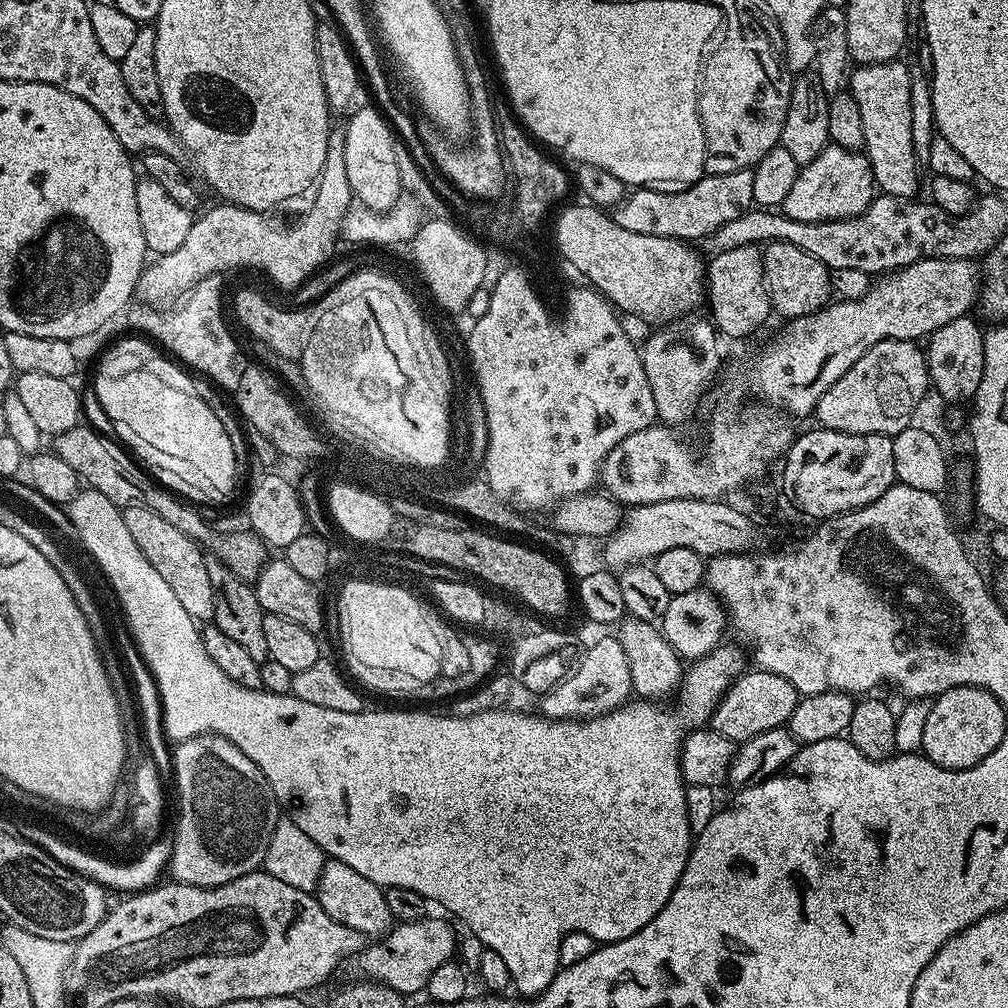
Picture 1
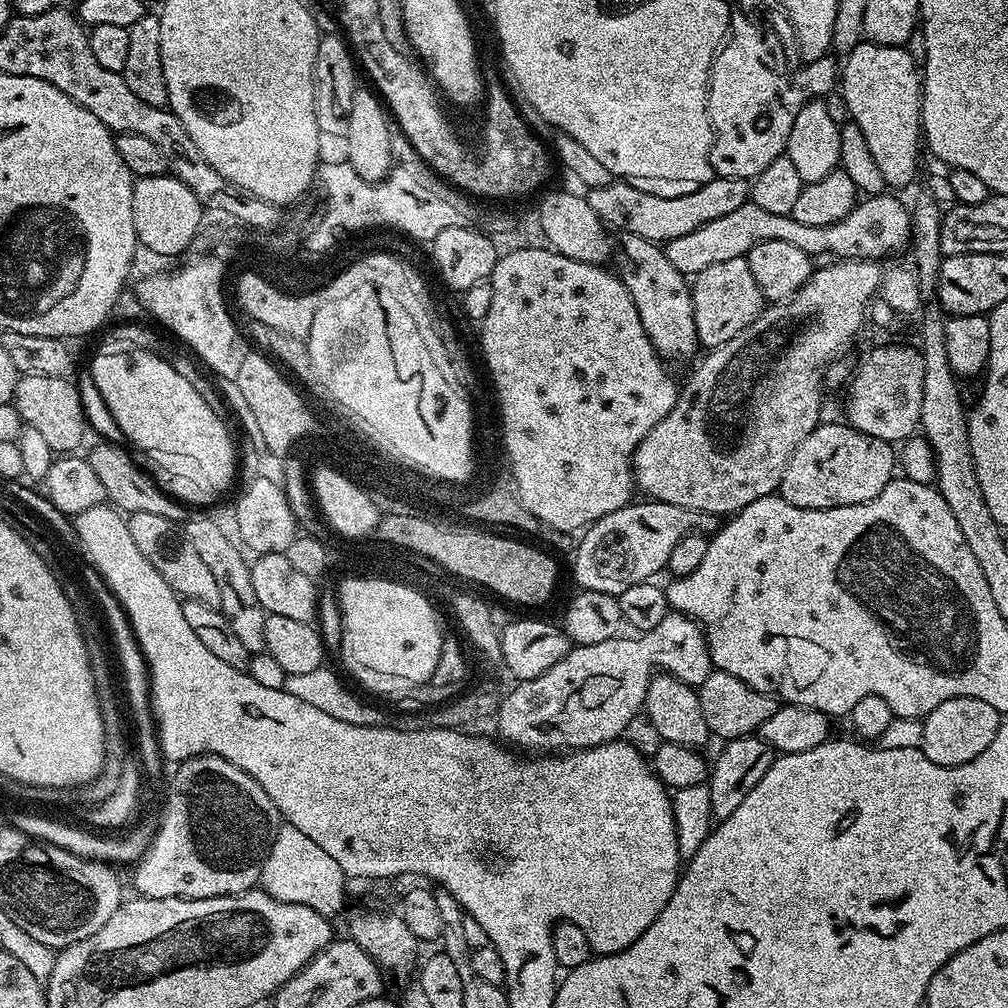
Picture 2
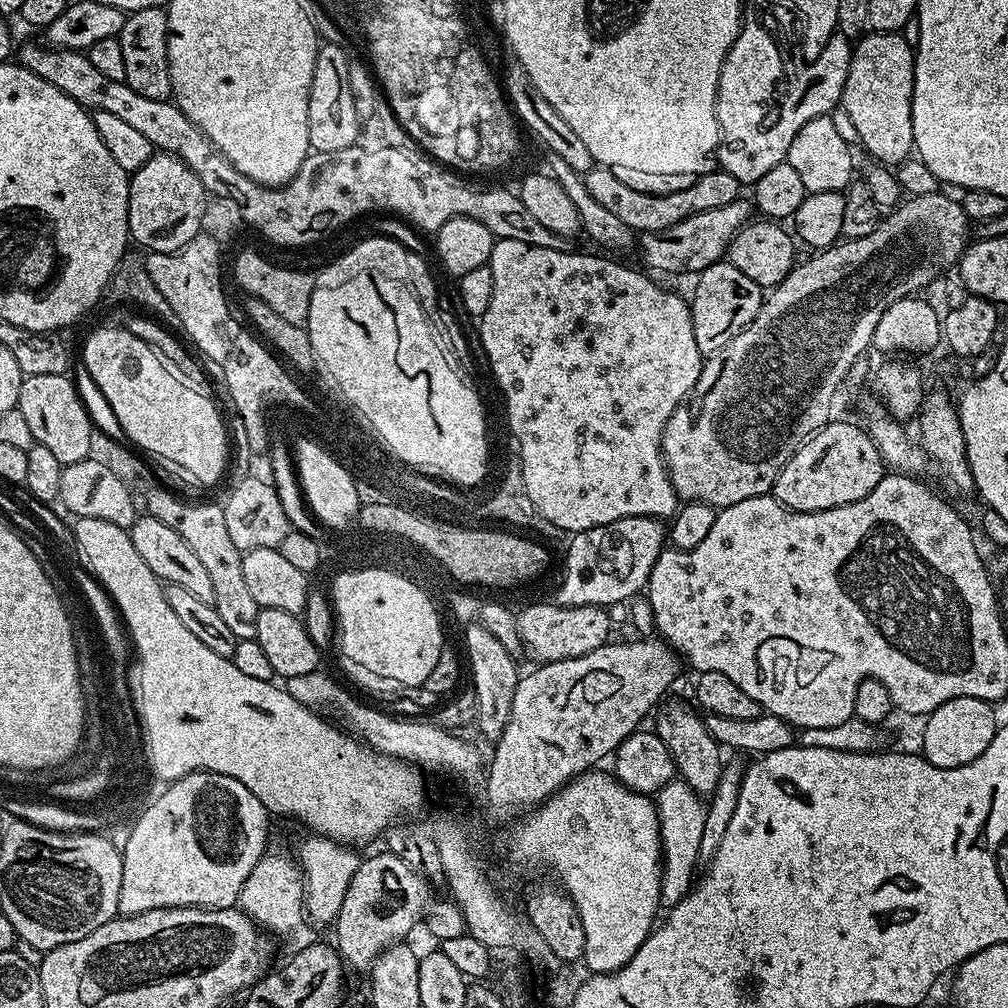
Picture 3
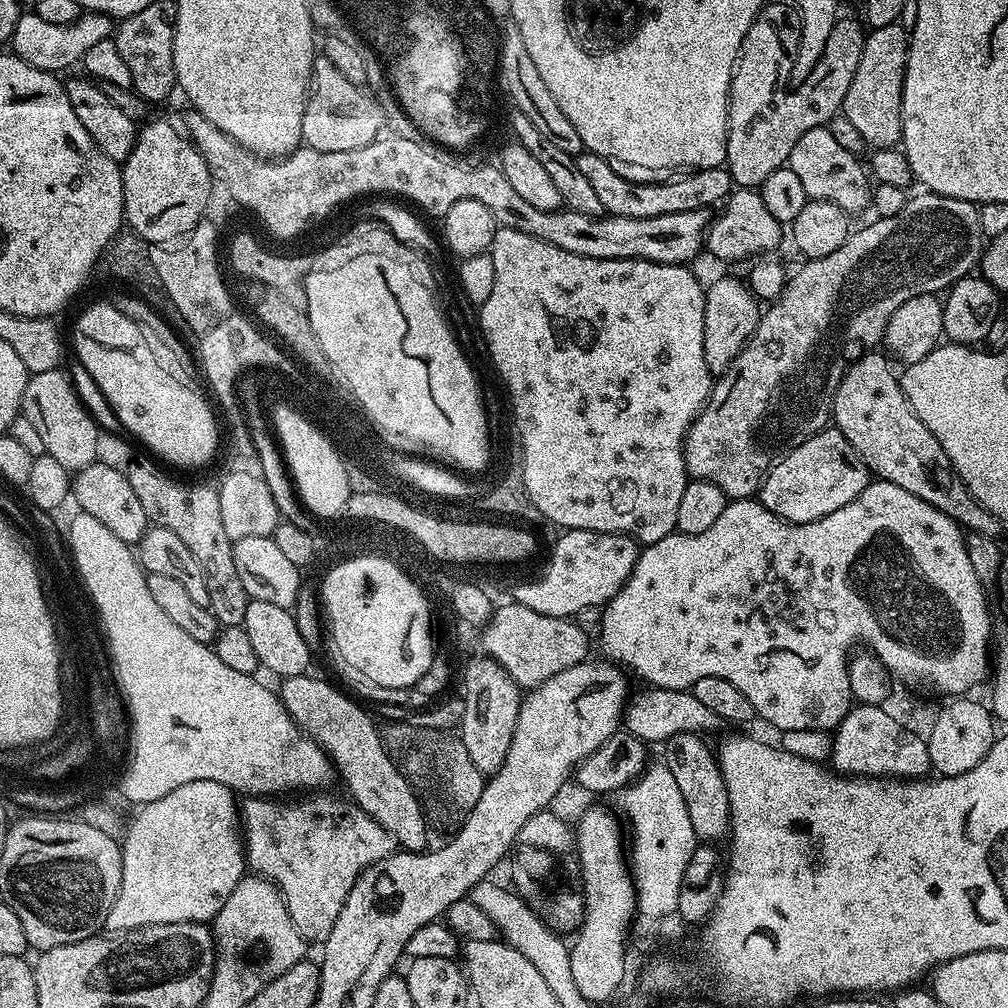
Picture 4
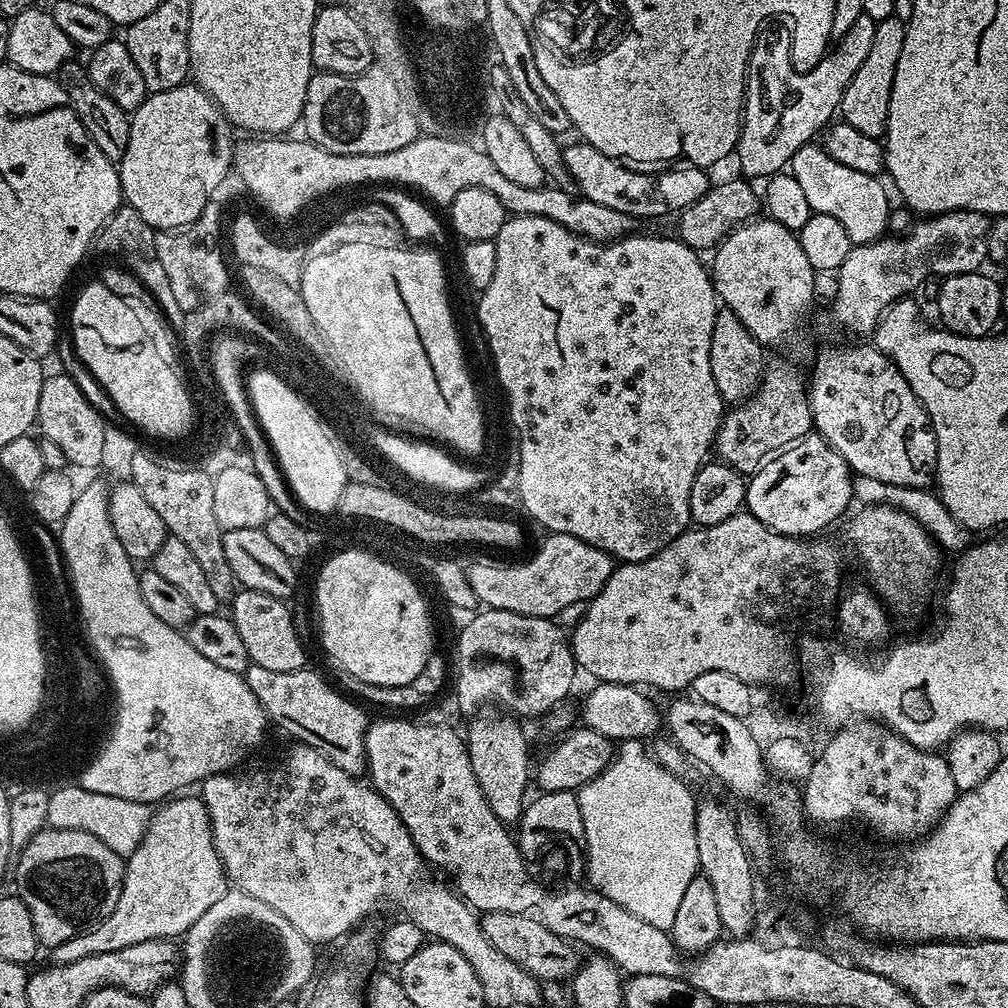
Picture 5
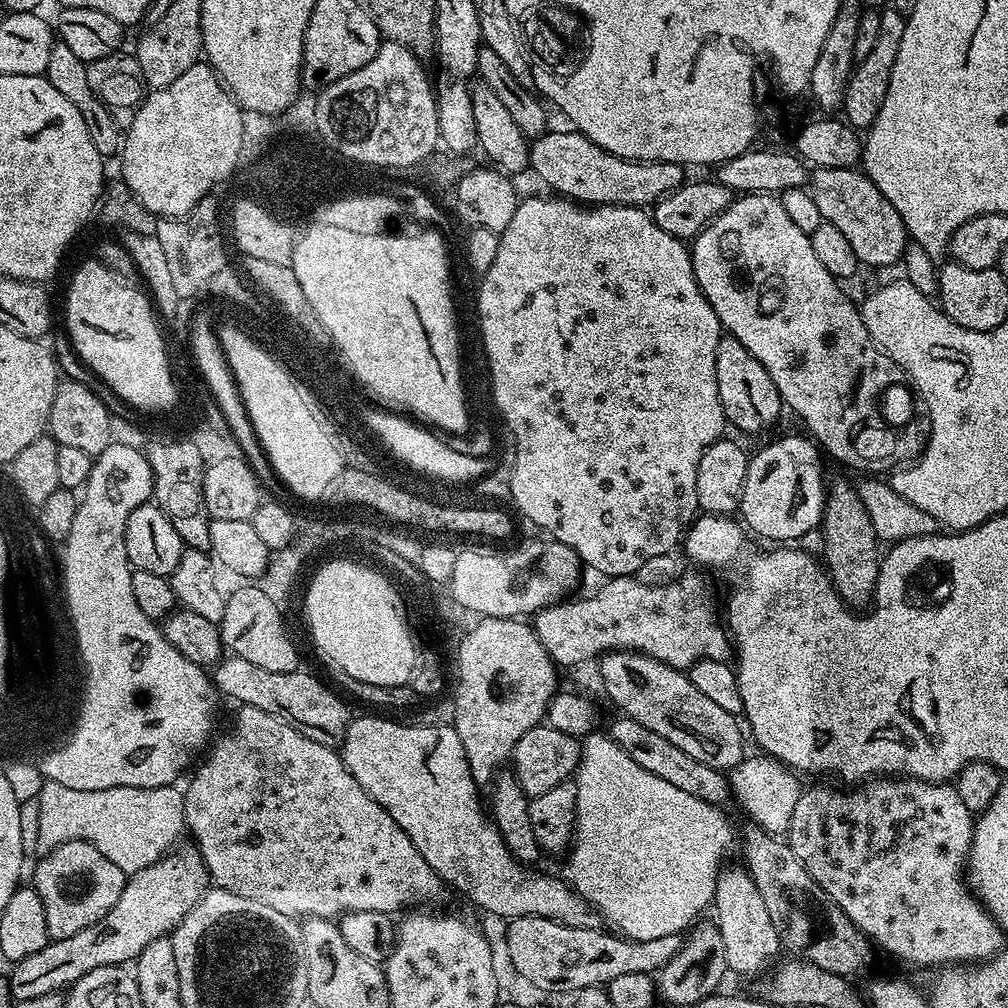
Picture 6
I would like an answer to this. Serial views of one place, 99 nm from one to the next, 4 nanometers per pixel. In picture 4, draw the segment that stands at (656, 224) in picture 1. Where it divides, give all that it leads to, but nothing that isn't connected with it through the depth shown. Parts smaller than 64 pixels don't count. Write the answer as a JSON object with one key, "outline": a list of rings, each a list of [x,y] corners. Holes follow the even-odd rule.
{"outline":[[[587,150],[575,157],[574,162],[590,182],[594,195],[602,201],[604,211],[609,216],[658,218],[658,214],[679,214],[681,210],[702,210],[703,208],[712,210],[727,200],[734,188],[732,176],[724,166],[698,168],[687,174],[677,175],[680,176],[677,180],[660,180],[657,184],[643,184],[640,180],[627,180],[620,173],[623,171],[613,161]]]}

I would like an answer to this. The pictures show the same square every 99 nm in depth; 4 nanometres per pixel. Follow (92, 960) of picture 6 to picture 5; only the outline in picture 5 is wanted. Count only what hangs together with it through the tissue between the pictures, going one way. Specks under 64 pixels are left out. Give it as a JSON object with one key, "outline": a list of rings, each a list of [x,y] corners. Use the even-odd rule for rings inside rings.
{"outline":[[[196,794],[177,795],[155,809],[142,842],[127,857],[122,890],[112,913],[96,927],[51,949],[51,959],[69,964],[94,954],[126,950],[137,942],[183,937],[229,891],[230,881],[214,846],[204,801]]]}

